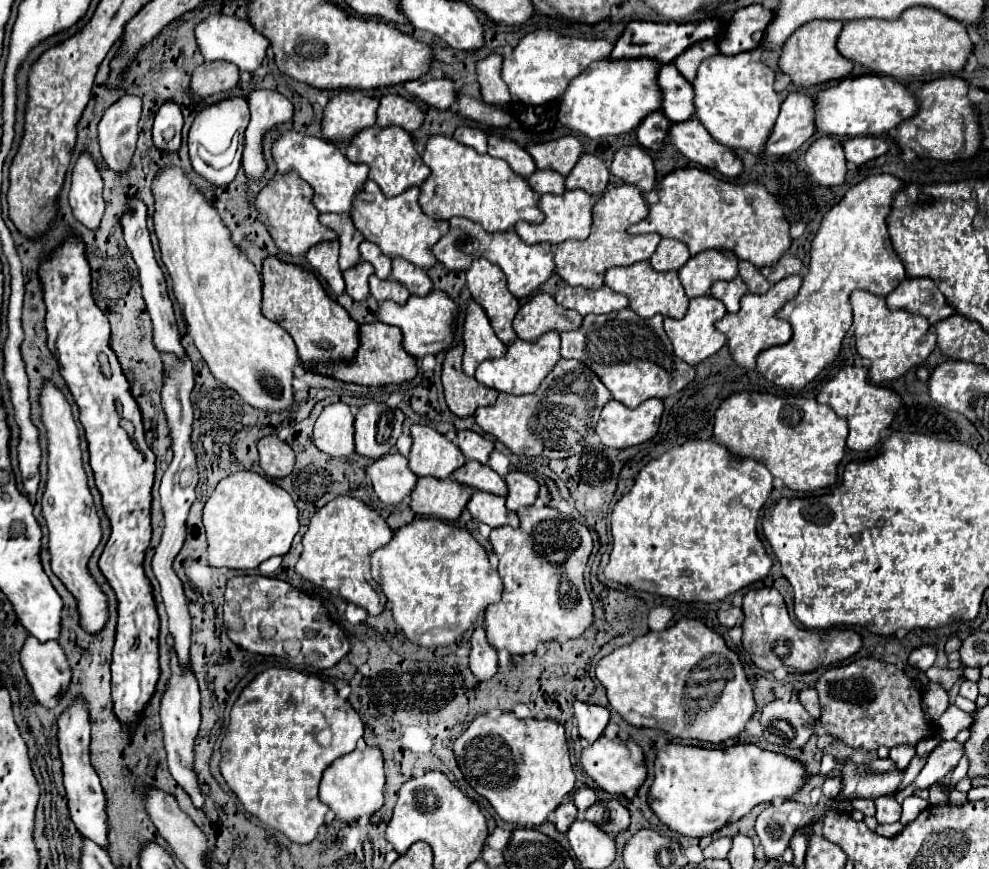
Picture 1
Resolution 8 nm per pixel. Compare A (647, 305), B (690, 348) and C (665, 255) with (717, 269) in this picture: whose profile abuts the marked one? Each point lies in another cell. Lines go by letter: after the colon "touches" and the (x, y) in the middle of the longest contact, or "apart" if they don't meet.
A: touches (682, 286)
B: touches (699, 295)
C: touches (684, 262)

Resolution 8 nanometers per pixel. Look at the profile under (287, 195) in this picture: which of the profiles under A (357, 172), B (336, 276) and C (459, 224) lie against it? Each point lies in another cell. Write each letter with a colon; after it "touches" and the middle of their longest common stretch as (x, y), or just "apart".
A: touches (306, 183)
B: touches (320, 241)
C: apart

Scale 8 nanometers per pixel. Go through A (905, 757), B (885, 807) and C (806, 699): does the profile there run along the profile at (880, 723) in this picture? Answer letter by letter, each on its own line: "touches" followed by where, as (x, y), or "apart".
A: touches (903, 745)
B: apart
C: touches (819, 702)

